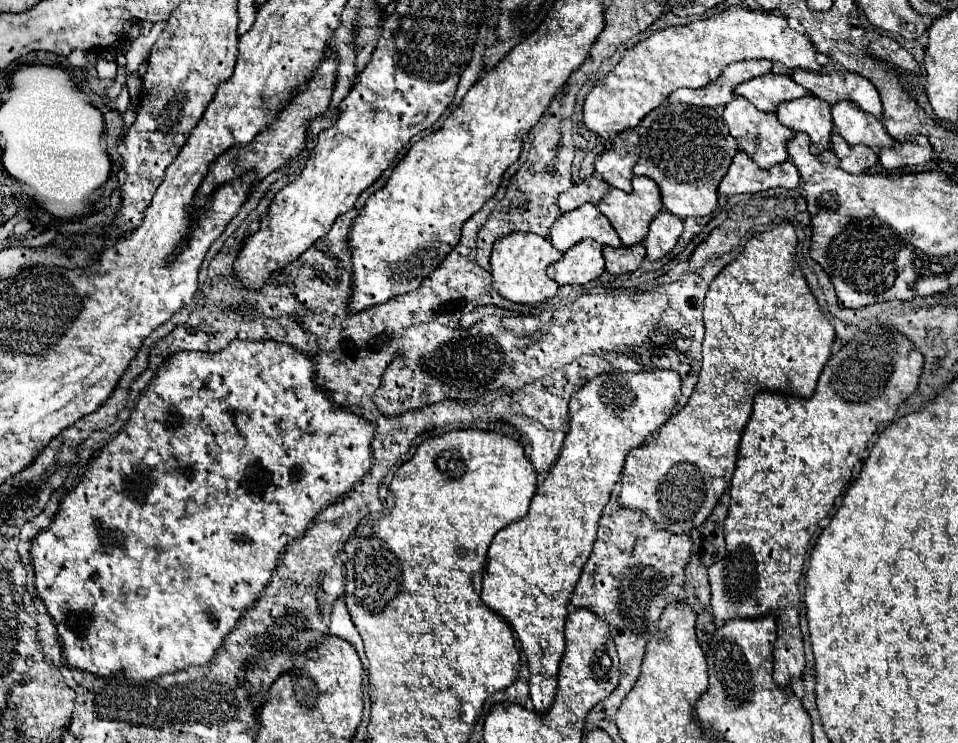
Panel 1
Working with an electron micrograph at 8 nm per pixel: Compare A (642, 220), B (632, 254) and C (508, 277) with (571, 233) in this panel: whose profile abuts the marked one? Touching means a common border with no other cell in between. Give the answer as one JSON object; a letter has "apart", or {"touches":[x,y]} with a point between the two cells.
{"A":{"touches":[611,225]},"B":{"touches":[612,247]},"C":{"touches":[553,245]}}

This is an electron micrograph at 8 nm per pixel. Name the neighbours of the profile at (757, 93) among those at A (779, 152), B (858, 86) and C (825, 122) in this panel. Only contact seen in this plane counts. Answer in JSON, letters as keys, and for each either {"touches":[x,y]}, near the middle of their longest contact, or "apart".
{"A":{"touches":[755,105]},"B":{"touches":[800,85]},"C":{"touches":[791,99]}}

